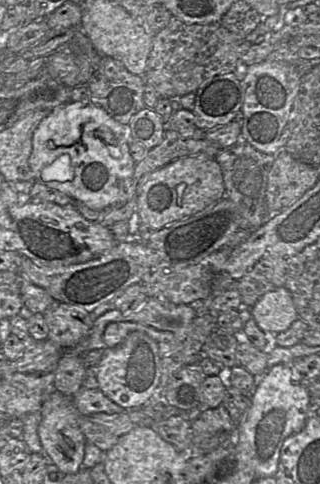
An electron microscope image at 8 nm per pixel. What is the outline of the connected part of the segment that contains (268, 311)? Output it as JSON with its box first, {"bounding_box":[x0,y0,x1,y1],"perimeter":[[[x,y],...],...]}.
{"bounding_box":[251,286,299,334],"perimeter":[[[279,286],[265,293],[251,308],[252,319],[264,333],[278,334],[299,318],[292,299]]]}

